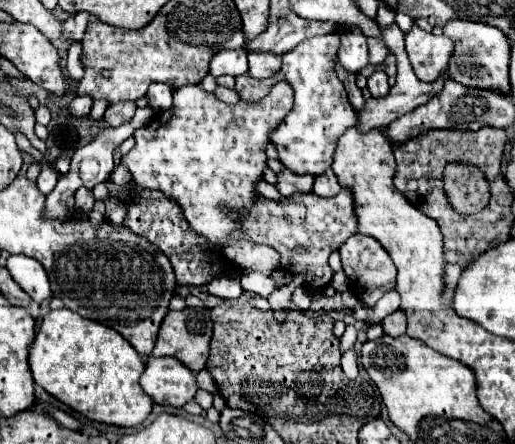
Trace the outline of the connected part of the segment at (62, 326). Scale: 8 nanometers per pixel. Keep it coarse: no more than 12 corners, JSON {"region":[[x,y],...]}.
{"region":[[67,308],[29,352],[39,386],[89,420],[153,410],[145,362],[119,332]]}

